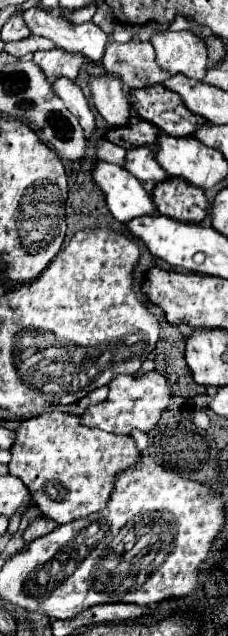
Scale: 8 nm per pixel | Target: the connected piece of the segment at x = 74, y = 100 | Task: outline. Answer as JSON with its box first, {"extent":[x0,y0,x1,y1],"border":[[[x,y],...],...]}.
{"extent":[52,78,94,138],"border":[[[56,78],[52,82],[52,88],[62,98],[66,108],[80,120],[80,126],[84,128],[86,138],[90,138],[90,134],[94,130],[94,114],[90,112],[82,90],[74,82],[70,82],[70,78]]]}

